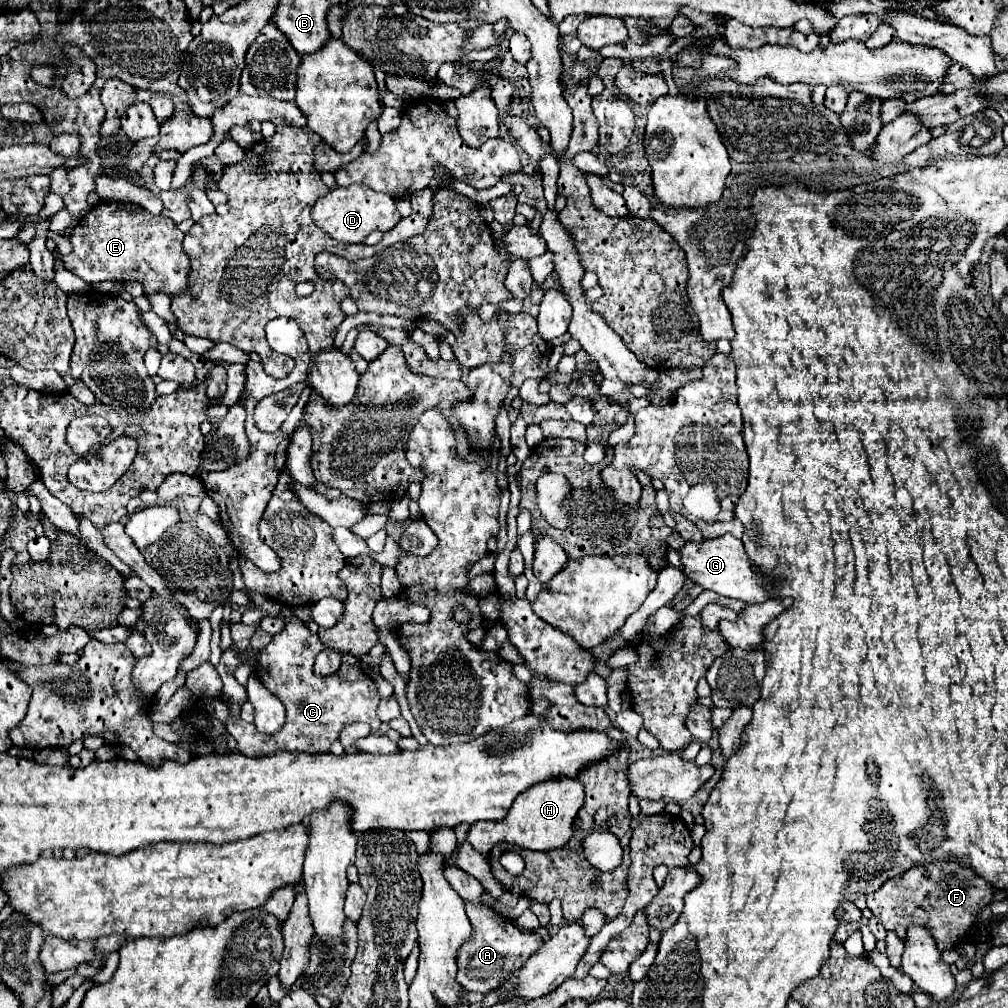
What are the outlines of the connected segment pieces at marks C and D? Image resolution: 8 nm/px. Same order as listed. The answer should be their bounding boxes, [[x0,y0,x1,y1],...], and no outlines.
[[238,615,380,757],[312,185,400,243]]

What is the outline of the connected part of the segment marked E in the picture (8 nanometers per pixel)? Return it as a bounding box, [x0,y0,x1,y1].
[64,201,188,295]

